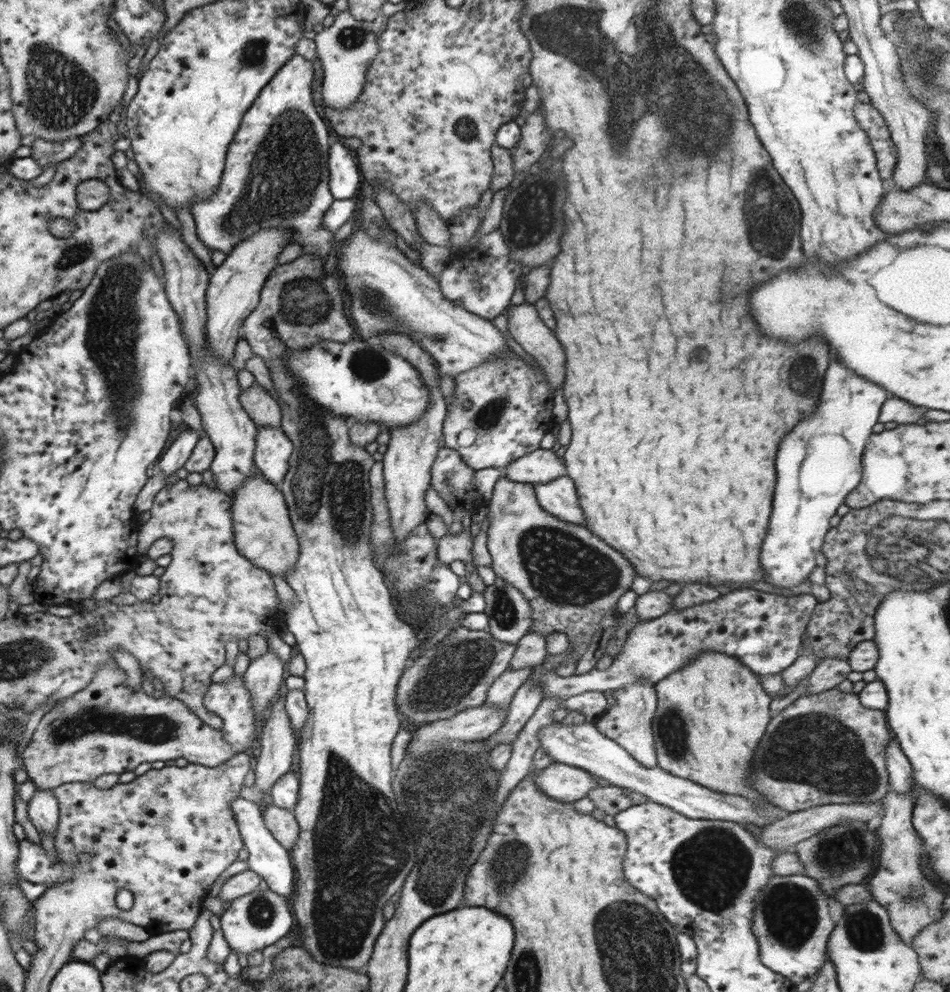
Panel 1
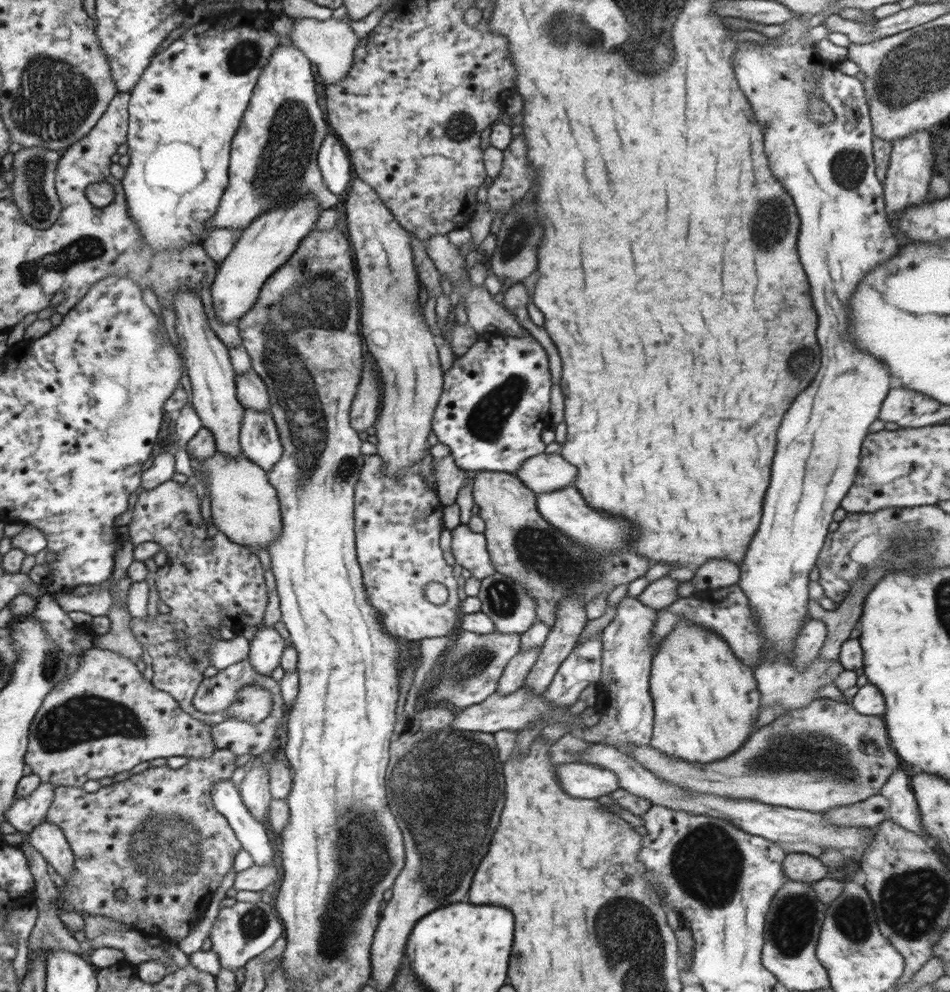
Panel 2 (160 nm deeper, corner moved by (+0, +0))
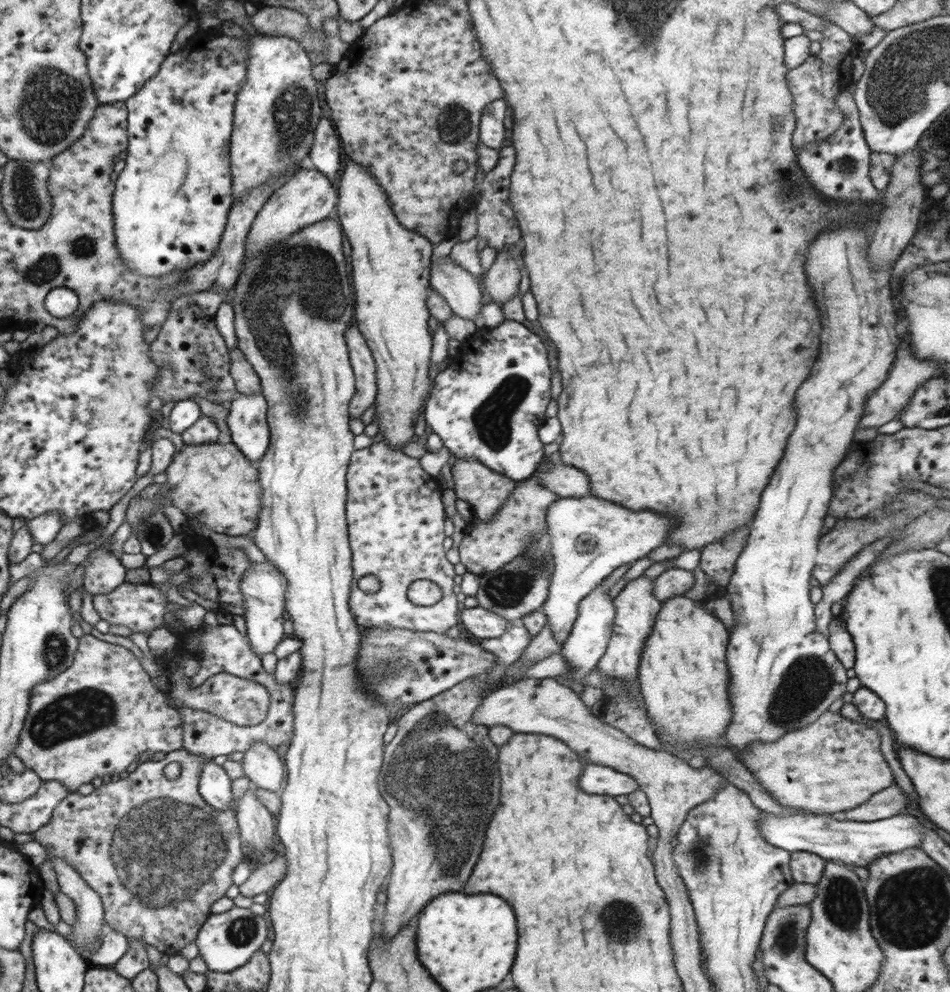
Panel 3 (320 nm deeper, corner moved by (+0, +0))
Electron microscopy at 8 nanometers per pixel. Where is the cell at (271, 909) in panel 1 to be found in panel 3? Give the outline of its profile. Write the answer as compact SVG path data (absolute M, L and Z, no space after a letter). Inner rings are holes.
M234 905L226 912L211 913L202 924L195 940L208 971L221 973L244 967L267 939L268 926L262 915L255 914L250 908Z

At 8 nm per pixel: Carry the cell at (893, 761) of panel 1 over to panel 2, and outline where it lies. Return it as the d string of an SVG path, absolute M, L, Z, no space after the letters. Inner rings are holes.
M897 768L881 788L881 795L889 800L890 818L906 830L930 840L930 834L922 826L919 804L908 782L908 774Z

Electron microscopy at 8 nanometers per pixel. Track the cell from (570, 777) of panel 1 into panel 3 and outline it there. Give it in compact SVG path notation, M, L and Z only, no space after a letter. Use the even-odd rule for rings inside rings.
M587 762L579 778L580 788L587 793L626 796L639 790L636 779L608 766Z

